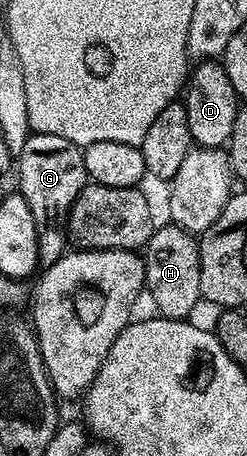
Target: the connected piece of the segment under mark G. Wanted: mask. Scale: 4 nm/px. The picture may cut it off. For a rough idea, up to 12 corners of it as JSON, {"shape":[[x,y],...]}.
{"shape":[[31,133],[18,161],[38,261],[68,250],[68,220],[88,182],[82,152]]}

